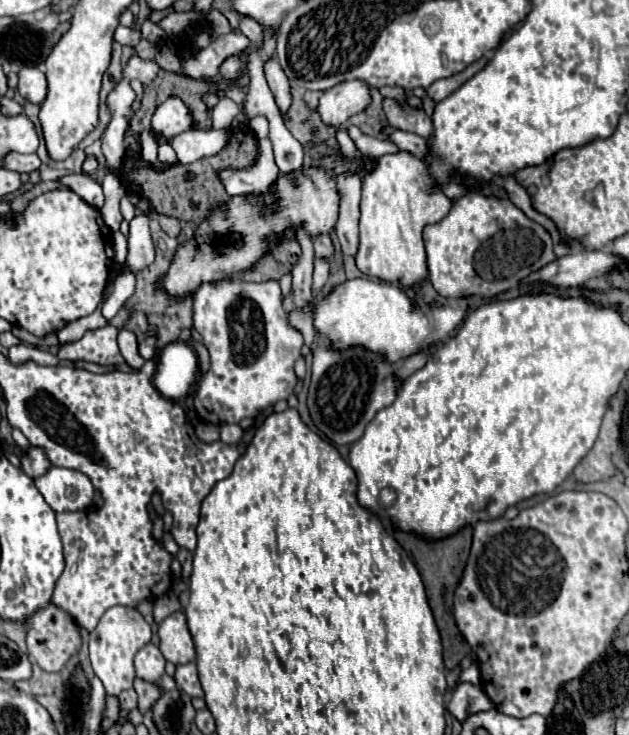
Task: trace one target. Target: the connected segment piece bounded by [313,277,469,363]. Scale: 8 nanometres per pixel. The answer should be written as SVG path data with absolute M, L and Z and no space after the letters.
M351 279L347 283L343 283L341 287L337 287L331 295L327 295L315 311L315 329L319 333L323 333L323 337L327 337L333 347L343 349L343 347L351 347L351 345L363 345L369 351L375 353L383 353L387 355L387 359L391 363L397 363L405 357L409 357L411 353L423 349L423 345L431 345L437 341L445 341L451 337L451 333L461 325L465 313L467 313L467 305L469 299L461 299L459 307L447 307L447 305L431 305L431 307L413 307L413 301L407 293L403 293L403 289L389 285L389 283L379 283L375 279Z

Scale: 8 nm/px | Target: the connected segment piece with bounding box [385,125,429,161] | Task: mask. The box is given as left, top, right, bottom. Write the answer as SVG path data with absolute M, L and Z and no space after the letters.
M389 125L385 131L391 135L393 143L399 145L399 149L409 151L409 153L413 153L415 157L419 157L419 159L425 161L425 155L427 155L427 151L429 151L427 139L423 139L423 137L419 137L419 135L415 135L415 133L407 133L407 131L393 129L391 125Z

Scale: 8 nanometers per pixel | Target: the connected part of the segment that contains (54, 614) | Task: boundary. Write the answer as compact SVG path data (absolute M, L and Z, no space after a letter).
M53 601L35 611L29 619L27 619L27 633L25 633L25 643L29 649L29 655L33 657L33 661L49 671L49 673L57 673L61 671L61 667L79 653L81 649L81 633L79 633L79 625L75 623L75 619L71 619L71 615L67 611L63 611L61 607L57 607Z

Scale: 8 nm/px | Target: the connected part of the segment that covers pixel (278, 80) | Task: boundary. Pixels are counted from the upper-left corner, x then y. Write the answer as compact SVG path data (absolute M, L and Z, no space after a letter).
M271 57L265 61L263 65L263 71L265 71L265 79L269 83L269 89L273 91L275 95L275 101L279 105L281 111L287 111L289 105L291 105L291 93L289 93L289 79L285 77L283 69L279 67L277 59Z

